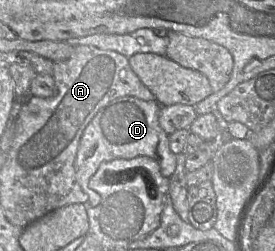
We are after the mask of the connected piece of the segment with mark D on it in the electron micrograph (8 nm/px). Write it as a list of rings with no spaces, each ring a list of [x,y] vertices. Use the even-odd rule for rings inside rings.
[[[125,96],[115,99],[101,110],[86,128],[77,153],[76,168],[79,171],[80,183],[88,193],[92,207],[102,202],[101,195],[90,187],[90,182],[103,162],[146,156],[161,165],[166,178],[173,176],[177,169],[178,155],[171,151],[170,137],[160,125],[161,110],[162,106],[157,101]]]

